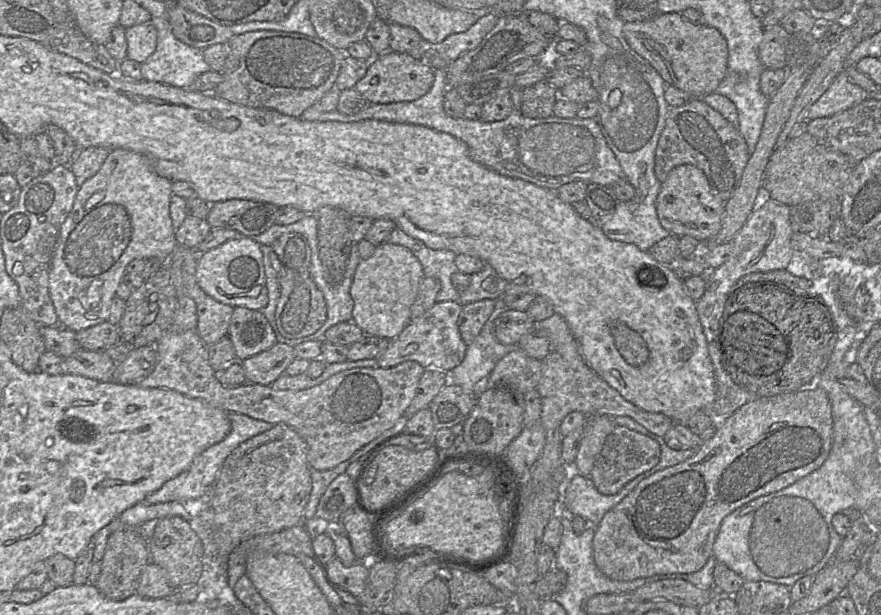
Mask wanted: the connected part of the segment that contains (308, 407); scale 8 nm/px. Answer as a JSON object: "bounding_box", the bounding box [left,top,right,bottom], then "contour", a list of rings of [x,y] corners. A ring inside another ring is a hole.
{"bounding_box":[137,329,425,472],"contour":[[[171,329],[156,343],[157,363],[152,371],[137,385],[142,388],[168,388],[187,397],[203,400],[208,405],[249,416],[253,419],[276,425],[286,424],[294,429],[306,442],[308,464],[320,472],[335,468],[348,460],[356,451],[375,440],[393,427],[412,403],[418,383],[425,371],[418,362],[406,361],[392,368],[356,368],[337,373],[312,388],[293,391],[276,390],[271,386],[245,383],[238,387],[225,387],[215,376],[209,364],[208,345],[200,338],[196,329],[177,331]]]}

